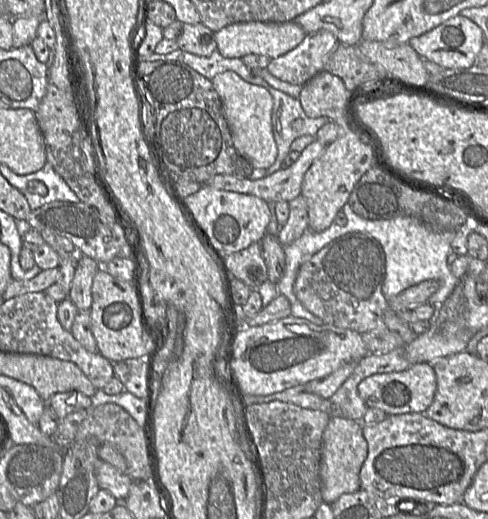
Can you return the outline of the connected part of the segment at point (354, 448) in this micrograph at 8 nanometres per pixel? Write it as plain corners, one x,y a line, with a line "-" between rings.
331,417
323,433
320,480
324,502
334,503
341,495
361,489
360,470
367,457
368,444
363,436
361,421
341,417

